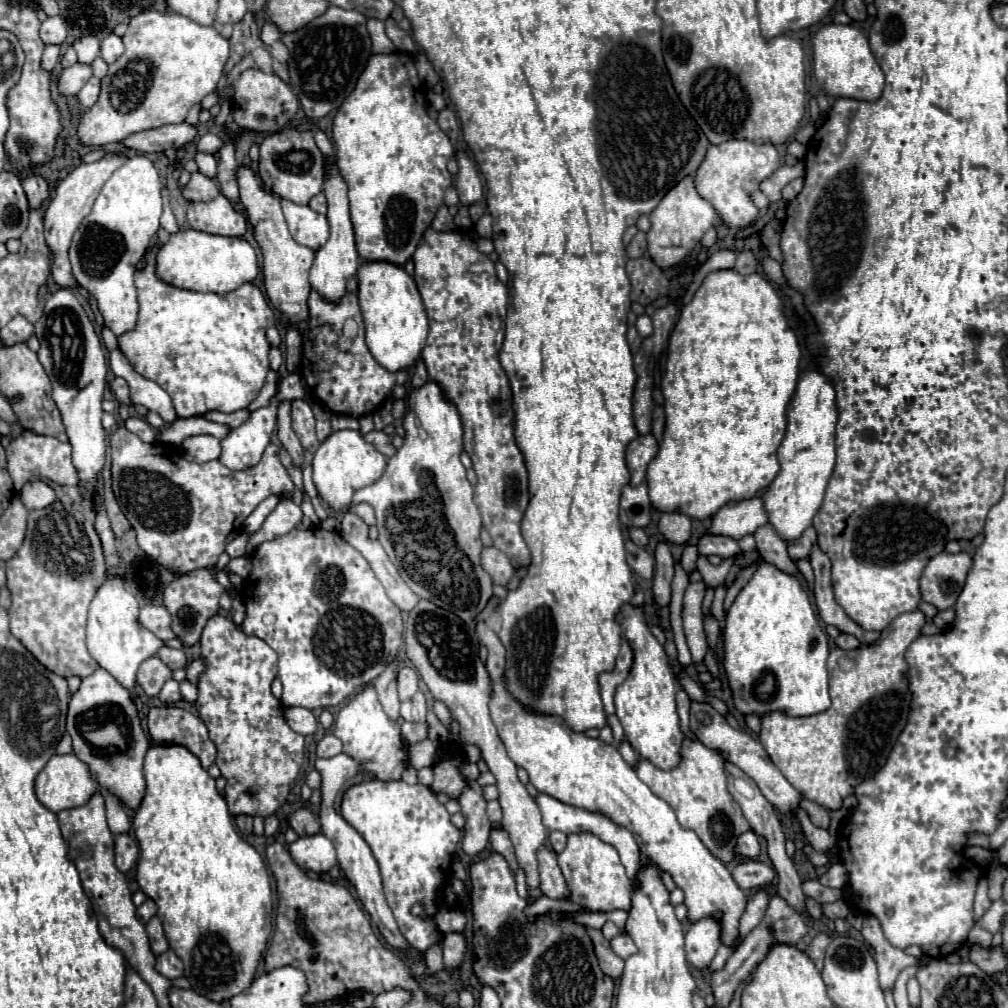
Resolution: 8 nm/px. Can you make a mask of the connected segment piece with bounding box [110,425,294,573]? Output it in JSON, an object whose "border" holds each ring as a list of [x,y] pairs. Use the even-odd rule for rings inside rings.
{"border":[[[124,425],[118,427],[116,433],[112,435],[110,447],[112,447],[112,479],[114,479],[112,489],[126,519],[136,531],[140,549],[174,573],[184,573],[184,571],[194,571],[200,567],[216,565],[218,557],[224,553],[228,539],[236,531],[242,529],[244,519],[256,509],[260,501],[264,501],[270,495],[276,495],[280,499],[292,499],[294,495],[294,483],[286,467],[280,463],[278,445],[274,443],[266,447],[256,467],[250,467],[244,471],[230,471],[220,461],[208,461],[208,463],[198,465],[174,453],[166,455],[158,451],[158,445],[142,443]]]}

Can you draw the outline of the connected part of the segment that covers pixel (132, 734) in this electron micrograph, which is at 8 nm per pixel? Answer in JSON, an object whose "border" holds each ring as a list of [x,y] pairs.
{"border":[[[96,669],[92,675],[82,679],[80,689],[70,699],[66,731],[74,741],[74,755],[88,765],[100,789],[116,795],[126,807],[138,809],[146,793],[142,761],[150,741],[142,729],[130,691],[122,687],[108,671]]]}

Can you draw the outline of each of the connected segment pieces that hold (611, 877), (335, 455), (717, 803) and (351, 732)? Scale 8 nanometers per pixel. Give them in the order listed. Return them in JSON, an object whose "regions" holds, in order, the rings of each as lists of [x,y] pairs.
{"regions":[[[[582,831],[582,833],[572,833],[568,835],[568,845],[566,849],[558,855],[560,869],[568,881],[568,887],[572,891],[570,901],[580,903],[586,911],[594,913],[604,913],[604,911],[614,911],[614,909],[630,909],[630,895],[632,895],[632,883],[626,877],[624,865],[620,863],[618,851],[598,839],[596,835]]],[[[344,429],[344,431],[334,431],[324,443],[320,443],[312,467],[314,467],[314,485],[318,489],[320,499],[332,511],[342,513],[352,505],[352,495],[360,487],[372,485],[376,479],[380,479],[386,467],[386,457],[378,453],[370,443],[366,443],[360,431]]],[[[684,739],[682,761],[676,769],[662,771],[654,767],[650,761],[640,759],[636,773],[652,789],[654,795],[664,799],[674,809],[680,825],[692,829],[716,859],[720,859],[722,863],[734,861],[736,839],[744,831],[748,831],[750,825],[744,819],[738,803],[732,799],[732,795],[726,789],[724,761],[716,751],[704,747],[700,741],[692,743],[690,739]]],[[[372,683],[342,707],[334,723],[334,735],[342,741],[344,753],[360,763],[362,773],[368,773],[378,781],[398,781],[406,769],[408,753],[400,737],[400,723],[392,723],[384,715]]]]}

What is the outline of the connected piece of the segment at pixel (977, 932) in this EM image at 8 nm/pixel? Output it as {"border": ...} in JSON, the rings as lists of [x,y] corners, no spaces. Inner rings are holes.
{"border":[[[976,925],[976,927],[970,931],[970,935],[968,935],[968,941],[972,941],[972,943],[978,943],[980,947],[982,947],[982,945],[984,945],[984,947],[990,947],[990,943],[992,943],[992,933]]]}

